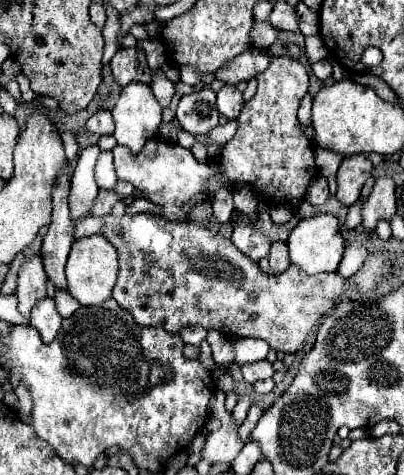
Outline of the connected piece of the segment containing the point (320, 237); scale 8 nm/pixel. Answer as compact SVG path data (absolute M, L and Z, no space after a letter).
M319 213L309 219L301 219L295 229L291 231L287 239L289 251L291 251L291 261L299 265L307 275L317 275L317 273L329 273L337 271L341 259L343 259L343 249L345 249L345 239L341 235L339 219L331 213Z

